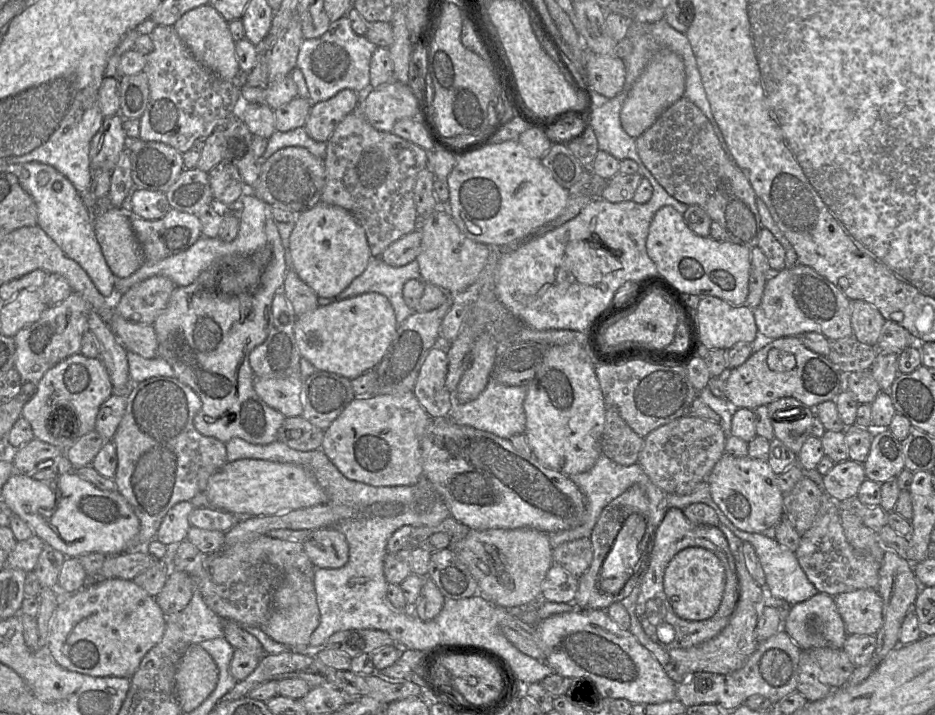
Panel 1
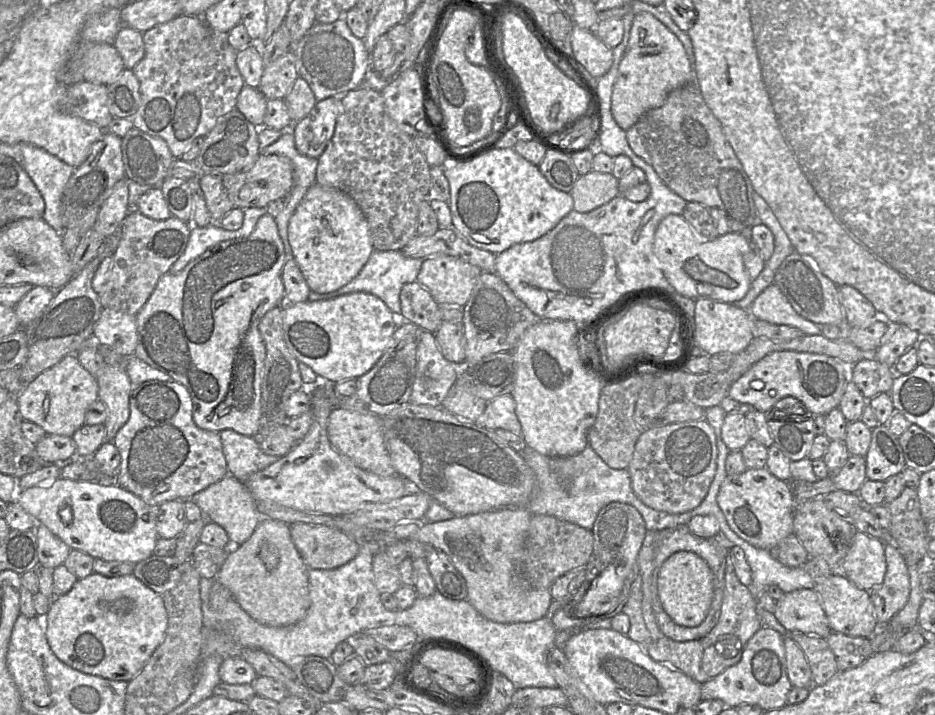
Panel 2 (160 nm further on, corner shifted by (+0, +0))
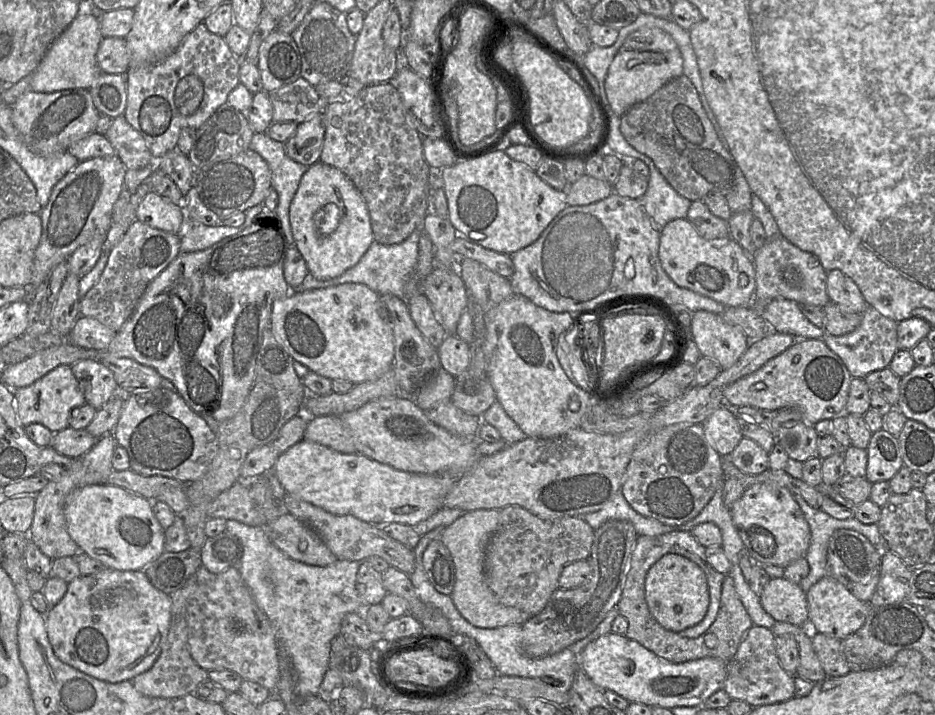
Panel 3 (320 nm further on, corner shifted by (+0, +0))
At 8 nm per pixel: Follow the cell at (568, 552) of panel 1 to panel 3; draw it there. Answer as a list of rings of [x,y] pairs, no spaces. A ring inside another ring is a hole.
[[[518,505],[500,509],[497,529],[485,550],[484,574],[489,588],[502,604],[526,612],[531,617],[539,614],[559,588],[563,568],[572,562],[589,558],[594,531],[581,516],[544,519]]]

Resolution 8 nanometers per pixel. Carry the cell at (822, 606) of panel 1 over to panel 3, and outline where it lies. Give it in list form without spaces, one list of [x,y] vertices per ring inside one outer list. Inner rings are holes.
[[[784,577],[771,578],[762,588],[760,601],[764,610],[775,620],[798,627],[808,627],[806,592],[799,584]]]

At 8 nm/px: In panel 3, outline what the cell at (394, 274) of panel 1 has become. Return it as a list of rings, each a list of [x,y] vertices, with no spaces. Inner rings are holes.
[[[415,230],[411,235],[399,244],[385,245],[373,241],[360,261],[343,274],[328,280],[314,278],[309,272],[303,282],[291,288],[291,292],[305,292],[312,289],[324,289],[338,286],[344,283],[360,283],[369,287],[379,295],[391,294],[400,299],[407,296],[407,284],[414,275],[417,260],[421,231]]]

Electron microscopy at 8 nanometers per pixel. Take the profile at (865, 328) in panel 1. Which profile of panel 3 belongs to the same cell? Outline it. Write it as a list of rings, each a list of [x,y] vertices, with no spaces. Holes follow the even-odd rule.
[[[839,269],[827,272],[827,294],[846,312],[862,314],[868,306],[855,282]]]

